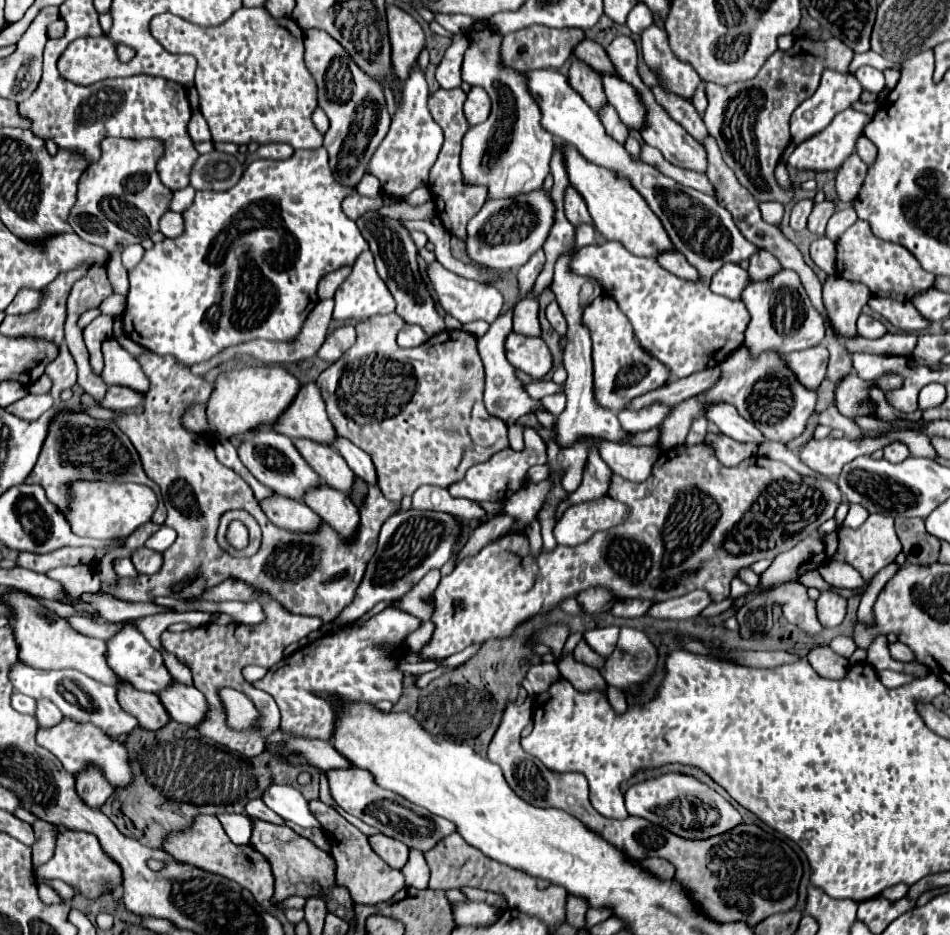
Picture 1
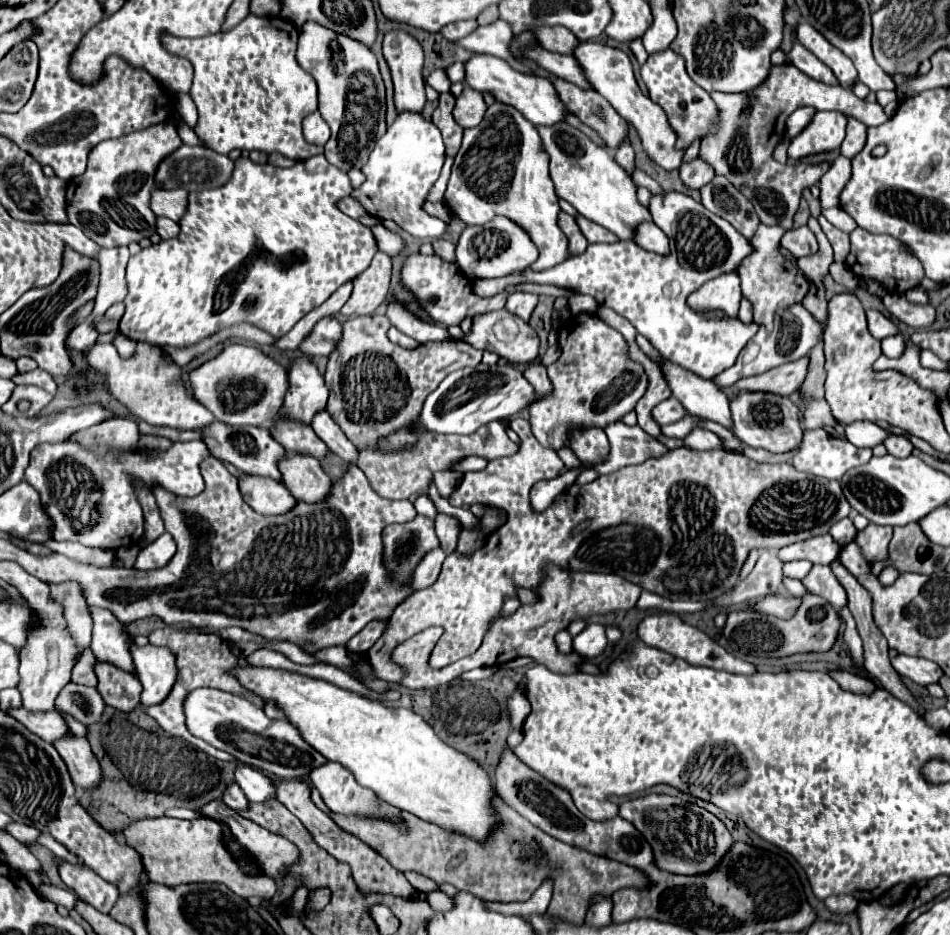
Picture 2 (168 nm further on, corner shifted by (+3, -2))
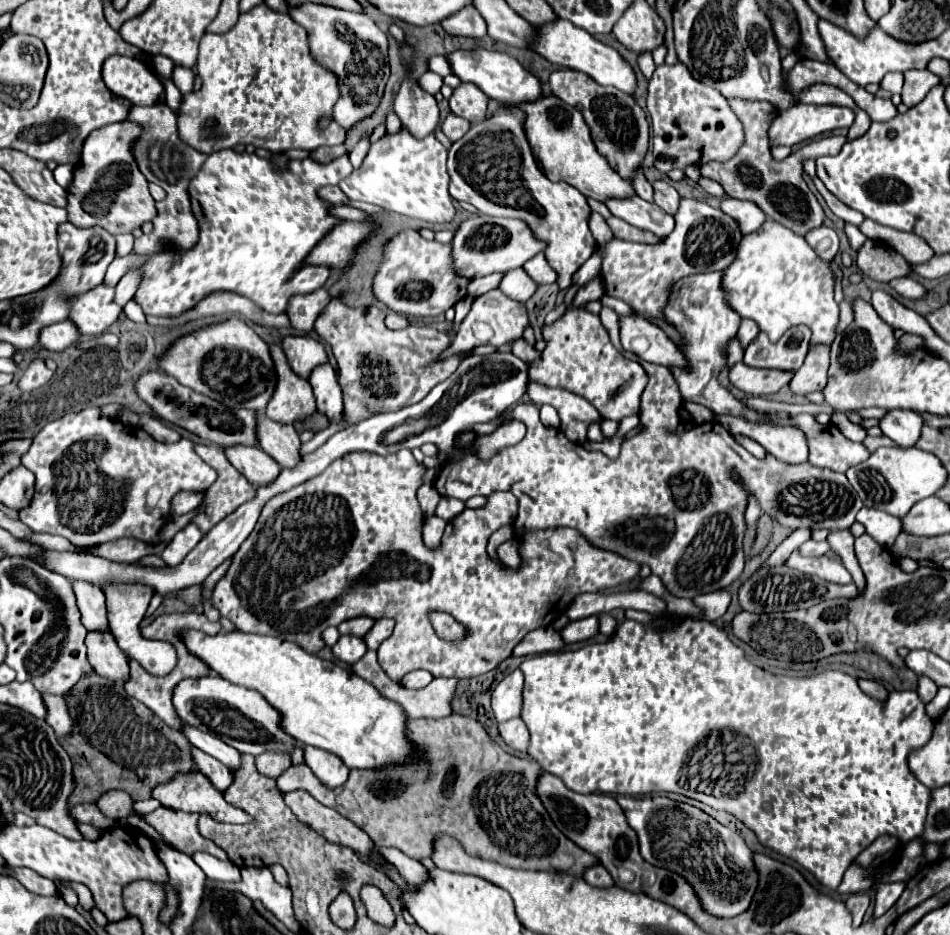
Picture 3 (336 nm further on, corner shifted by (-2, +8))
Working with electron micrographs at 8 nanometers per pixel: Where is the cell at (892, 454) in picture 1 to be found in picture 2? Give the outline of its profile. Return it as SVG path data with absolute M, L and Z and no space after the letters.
M893 435L893 437L887 437L883 441L883 445L887 447L887 453L893 455L893 457L899 457L899 459L905 459L911 455L913 451L913 445L907 437L899 437L899 435Z

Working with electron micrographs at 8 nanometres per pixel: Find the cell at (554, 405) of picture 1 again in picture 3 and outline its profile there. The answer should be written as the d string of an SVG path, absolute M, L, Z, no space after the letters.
M514 339L514 341L510 343L510 347L512 347L512 353L514 353L516 357L524 359L526 363L538 357L538 351L536 351L528 341L524 341L524 339Z

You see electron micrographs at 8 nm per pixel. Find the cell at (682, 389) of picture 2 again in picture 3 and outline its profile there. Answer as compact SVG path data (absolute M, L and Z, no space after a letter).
M642 315L620 317L620 343L640 359L664 367L684 367L684 355L676 343L650 319Z

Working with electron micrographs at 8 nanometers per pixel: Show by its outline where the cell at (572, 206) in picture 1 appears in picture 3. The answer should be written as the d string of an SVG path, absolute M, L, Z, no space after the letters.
M610 217L608 225L612 227L614 237L618 237L622 241L634 241L634 243L660 243L662 241L658 235L654 235L650 231L642 231L638 227L632 227L618 217Z

